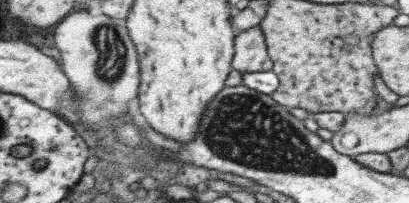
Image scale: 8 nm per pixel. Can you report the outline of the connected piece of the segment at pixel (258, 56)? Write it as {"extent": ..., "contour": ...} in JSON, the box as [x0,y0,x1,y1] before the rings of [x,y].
{"extent":[233,25,274,75],"contour":[[[260,25],[238,32],[233,70],[243,75],[245,73],[257,73],[274,69],[274,61],[268,53],[264,34]]]}

